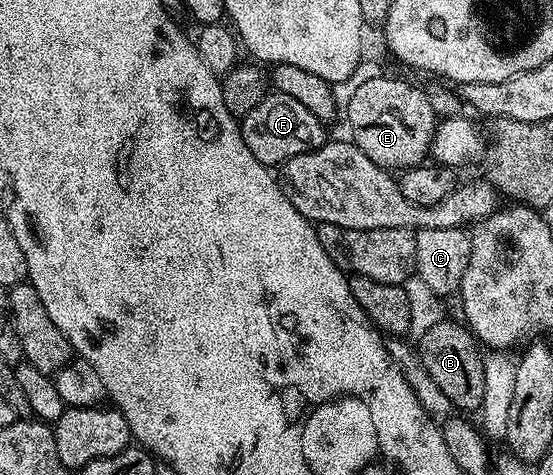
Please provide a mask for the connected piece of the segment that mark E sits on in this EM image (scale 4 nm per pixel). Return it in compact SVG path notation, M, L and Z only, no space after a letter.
M384 73L358 85L354 97L346 100L348 127L355 143L370 161L385 169L419 167L429 158L438 116L432 108L429 92L404 79L387 79Z

